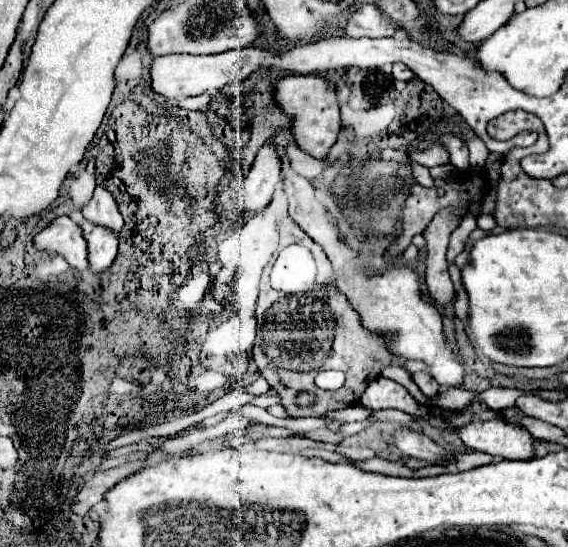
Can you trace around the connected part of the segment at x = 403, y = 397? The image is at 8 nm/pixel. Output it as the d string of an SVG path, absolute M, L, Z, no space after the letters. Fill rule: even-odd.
M378 378L370 382L370 388L362 394L360 400L362 406L370 408L370 410L382 410L382 408L398 408L406 414L412 414L416 418L424 418L426 422L430 422L436 428L448 428L450 424L442 418L430 418L428 416L428 408L420 406L414 402L414 398L396 382L388 380L388 378Z

